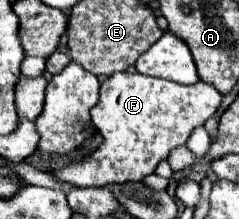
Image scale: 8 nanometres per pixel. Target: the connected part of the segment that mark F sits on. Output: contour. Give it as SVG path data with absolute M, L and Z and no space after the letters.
M138 72L112 74L102 82L100 100L90 110L94 126L104 136L102 146L88 160L70 164L54 176L80 188L142 180L156 170L160 160L168 158L170 150L186 144L192 130L212 118L220 104L222 94L206 82L182 86Z

